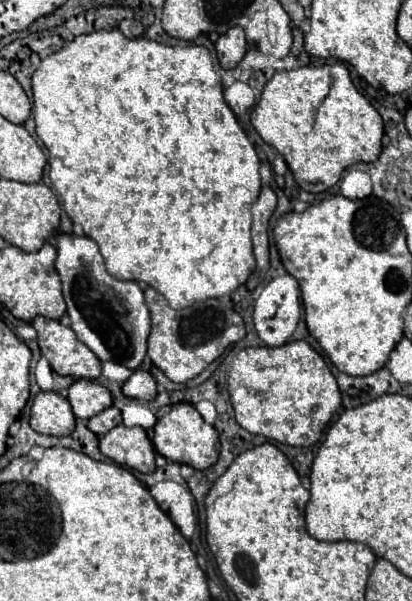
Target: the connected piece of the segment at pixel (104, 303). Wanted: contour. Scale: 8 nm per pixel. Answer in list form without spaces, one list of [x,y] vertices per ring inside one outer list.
[[[59,234],[55,268],[63,280],[63,298],[77,338],[91,348],[101,362],[113,360],[129,370],[137,370],[147,356],[147,338],[151,332],[151,312],[143,290],[135,280],[113,278],[107,272],[99,246],[89,236]]]

